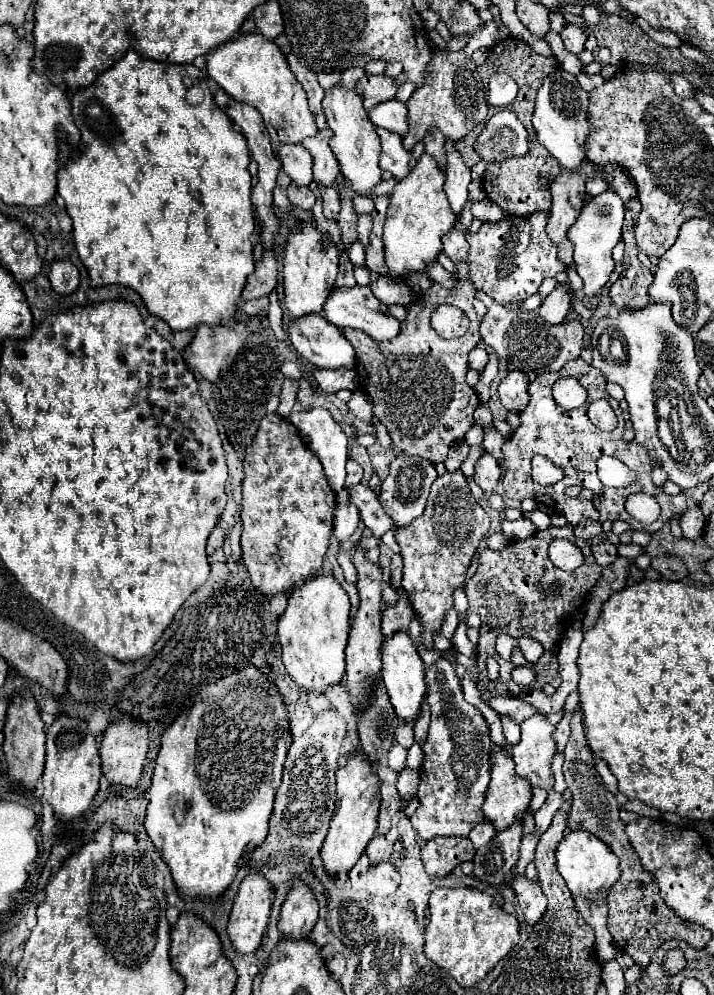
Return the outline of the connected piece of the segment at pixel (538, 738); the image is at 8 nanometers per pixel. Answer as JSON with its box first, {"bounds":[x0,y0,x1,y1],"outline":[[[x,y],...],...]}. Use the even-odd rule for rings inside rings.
{"bounds":[511,715,557,791],"outline":[[[533,715],[521,723],[521,741],[513,747],[511,757],[515,761],[515,771],[519,777],[527,779],[533,787],[551,791],[553,789],[553,771],[551,771],[551,757],[557,753],[557,745],[551,737],[555,727],[543,715]]]}

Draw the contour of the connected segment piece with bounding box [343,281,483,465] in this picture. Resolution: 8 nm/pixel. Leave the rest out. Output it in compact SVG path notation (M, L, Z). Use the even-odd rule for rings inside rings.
M459 281L459 289L455 293L447 291L445 287L441 287L439 283L433 283L429 287L429 291L423 295L423 301L417 301L413 305L407 307L409 317L401 323L401 333L395 339L389 341L373 341L369 335L365 335L363 331L357 329L345 329L345 337L351 341L351 345L357 351L357 375L359 375L359 383L361 387L369 393L369 397L373 399L373 411L377 415L377 419L387 427L393 445L405 453L405 455L417 455L423 459L431 459L431 463L443 463L449 447L453 443L461 443L465 439L465 433L475 425L473 421L473 411L479 405L479 397L477 393L465 383L465 373L467 373L467 353L479 343L479 325L481 325L481 315L477 315L477 311L473 309L473 297L475 297L475 289L469 283ZM441 303L449 303L459 307L467 317L469 317L469 329L463 337L459 339L443 339L439 337L431 323L431 311L435 311L437 305Z

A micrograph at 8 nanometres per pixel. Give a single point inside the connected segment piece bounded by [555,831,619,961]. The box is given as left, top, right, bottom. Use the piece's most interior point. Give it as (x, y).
(589, 867)

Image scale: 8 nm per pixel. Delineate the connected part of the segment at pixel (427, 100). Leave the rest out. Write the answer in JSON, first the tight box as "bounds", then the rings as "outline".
{"bounds":[403,51,488,151],"outline":[[[461,51],[457,53],[435,53],[429,67],[429,75],[423,87],[415,89],[411,99],[407,101],[409,107],[409,133],[403,137],[403,147],[411,151],[415,143],[423,141],[427,131],[439,129],[447,139],[459,141],[469,135],[477,125],[485,124],[488,117],[487,93],[485,85],[481,83],[479,71],[475,63],[465,57]]]}

